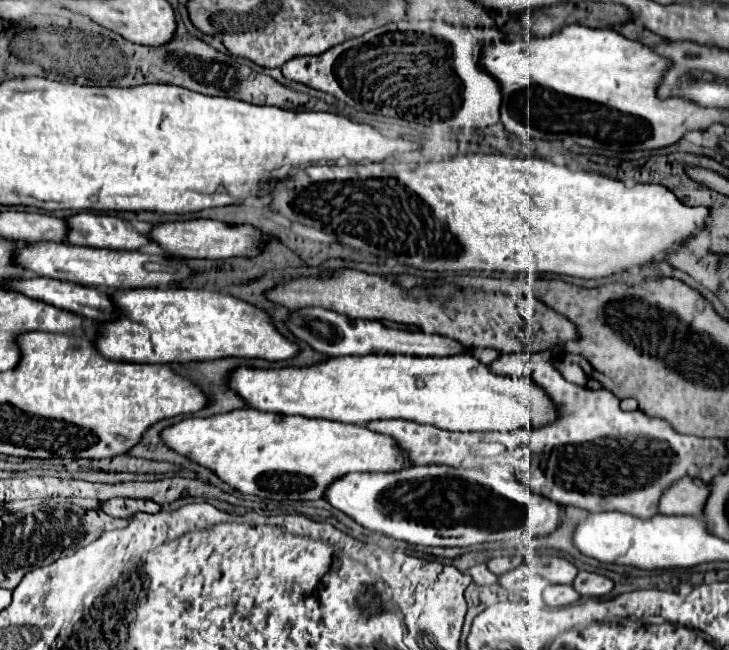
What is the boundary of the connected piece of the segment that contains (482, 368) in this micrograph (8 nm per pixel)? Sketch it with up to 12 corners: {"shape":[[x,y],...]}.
{"shape":[[474,357],[236,369],[250,407],[446,431],[544,427],[532,377]]}

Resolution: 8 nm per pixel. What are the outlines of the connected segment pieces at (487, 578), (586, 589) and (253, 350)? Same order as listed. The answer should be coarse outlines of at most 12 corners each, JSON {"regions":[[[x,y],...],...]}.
{"regions":[[[484,563],[470,567],[466,575],[476,585],[494,585],[498,579]],[[578,571],[574,589],[586,597],[604,597],[614,583],[598,573]],[[204,289],[112,293],[124,363],[286,361],[272,317]]]}

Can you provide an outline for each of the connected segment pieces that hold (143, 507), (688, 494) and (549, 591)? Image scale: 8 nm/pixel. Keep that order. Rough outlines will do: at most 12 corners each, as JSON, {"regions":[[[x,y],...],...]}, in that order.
{"regions":[[[112,499],[102,511],[130,519],[136,513],[160,513],[148,499]],[[684,477],[664,491],[662,515],[704,513],[708,489]],[[548,585],[544,603],[548,607],[572,605],[580,595],[572,585]]]}

